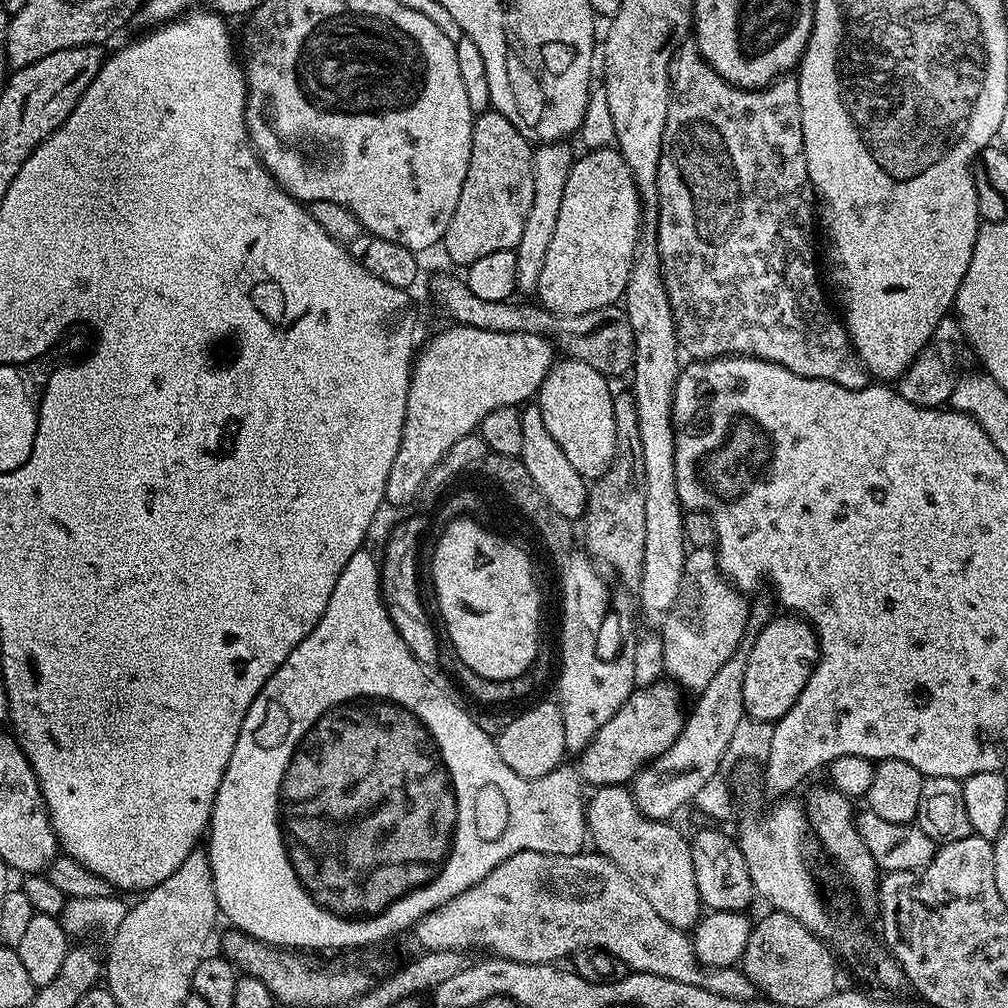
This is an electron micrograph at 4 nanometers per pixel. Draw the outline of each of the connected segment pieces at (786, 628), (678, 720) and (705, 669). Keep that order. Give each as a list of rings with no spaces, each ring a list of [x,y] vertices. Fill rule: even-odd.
[[[795,614],[777,615],[758,635],[754,646],[748,651],[746,674],[742,678],[742,702],[745,713],[756,720],[775,722],[788,713],[790,706],[802,694],[810,674],[816,669],[816,661],[820,658],[820,643],[816,640],[816,632],[807,620]]]
[[[657,682],[645,688],[636,688],[628,700],[616,711],[614,718],[594,734],[588,743],[588,780],[592,786],[606,784],[627,785],[645,764],[656,760],[684,729],[686,708],[680,705],[677,685],[672,682]]]
[[[713,547],[692,548],[684,563],[685,575],[689,585],[694,586],[697,600],[681,598],[676,601],[668,616],[661,623],[659,636],[662,638],[662,656],[665,673],[682,688],[683,686],[699,692],[706,683],[718,674],[723,663],[736,653],[744,635],[747,635],[748,618],[751,612],[747,597],[739,589],[728,583],[727,579],[719,572],[716,551]]]

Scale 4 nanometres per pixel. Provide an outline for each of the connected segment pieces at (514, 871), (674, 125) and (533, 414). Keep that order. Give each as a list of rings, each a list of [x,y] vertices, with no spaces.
[[[592,850],[581,851],[578,856],[551,856],[550,854],[542,854],[541,852],[519,852],[514,854],[508,860],[503,860],[499,866],[490,874],[486,874],[486,878],[482,878],[474,886],[470,886],[462,894],[458,894],[454,898],[450,898],[441,904],[438,908],[433,908],[414,926],[416,932],[416,940],[421,945],[421,949],[438,952],[440,950],[458,950],[459,952],[468,952],[472,948],[485,948],[485,953],[495,954],[513,960],[514,962],[526,962],[527,964],[551,964],[560,962],[565,958],[571,957],[580,948],[601,948],[610,954],[614,954],[614,958],[622,958],[622,962],[633,972],[645,972],[646,974],[662,974],[662,978],[674,978],[678,982],[686,982],[690,986],[702,986],[706,990],[710,990],[710,994],[722,994],[722,998],[734,998],[735,1000],[755,1000],[758,993],[754,982],[750,982],[748,975],[739,967],[731,968],[706,968],[696,958],[696,952],[692,948],[692,941],[687,931],[670,926],[670,922],[666,922],[666,918],[658,915],[658,910],[654,910],[654,906],[650,906],[650,902],[646,902],[646,894],[642,894],[642,890],[638,890],[638,886],[634,886],[634,882],[626,874],[622,874],[622,870],[616,863],[608,859],[606,856],[597,854]]]
[[[682,42],[676,48],[676,53],[672,56],[672,71],[670,73],[670,95],[668,97],[668,117],[666,118],[666,130],[662,134],[662,158],[658,162],[658,254],[660,255],[660,269],[666,282],[666,294],[670,298],[670,310],[674,314],[676,323],[676,340],[679,342],[685,357],[692,360],[715,360],[718,356],[753,356],[755,360],[768,360],[771,364],[782,366],[802,378],[818,378],[826,382],[834,382],[834,386],[846,386],[846,390],[858,390],[867,388],[870,377],[860,357],[856,355],[852,339],[848,336],[848,330],[844,326],[844,321],[828,305],[828,300],[824,297],[824,292],[820,289],[820,280],[816,277],[816,252],[818,256],[818,236],[814,231],[814,221],[818,216],[818,204],[814,199],[810,174],[806,166],[806,154],[804,153],[804,139],[802,138],[802,106],[800,105],[800,82],[795,75],[785,74],[778,80],[767,84],[765,88],[739,88],[726,78],[718,75],[702,58],[702,54],[696,51],[695,43]]]
[[[525,403],[520,408],[520,417],[522,418],[522,450],[519,458],[525,464],[527,473],[554,510],[570,521],[579,521],[588,510],[589,481],[585,480],[582,474],[578,474],[574,466],[570,466],[562,446],[558,446],[550,430],[546,430],[546,421],[542,418],[539,403]]]

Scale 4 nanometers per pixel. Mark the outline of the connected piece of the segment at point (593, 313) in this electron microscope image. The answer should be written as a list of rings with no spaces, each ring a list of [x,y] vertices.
[[[440,272],[428,284],[428,292],[432,300],[449,316],[449,321],[466,328],[490,330],[510,334],[538,334],[547,336],[557,349],[564,351],[569,360],[586,362],[586,366],[594,366],[603,376],[627,377],[632,371],[634,362],[634,330],[630,330],[628,315],[623,307],[611,304],[598,310],[586,310],[586,314],[573,316],[557,316],[555,312],[539,303],[516,304],[512,300],[502,302],[486,302],[486,298],[478,298],[474,290],[470,290],[467,279],[451,276],[448,272]]]

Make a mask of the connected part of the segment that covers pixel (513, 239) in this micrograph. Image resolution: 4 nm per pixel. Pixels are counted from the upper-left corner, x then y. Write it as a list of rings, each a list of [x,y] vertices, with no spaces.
[[[489,110],[473,119],[466,182],[462,182],[458,207],[442,241],[442,249],[454,263],[467,266],[486,258],[486,254],[515,249],[534,202],[533,155],[533,145],[501,112]]]

